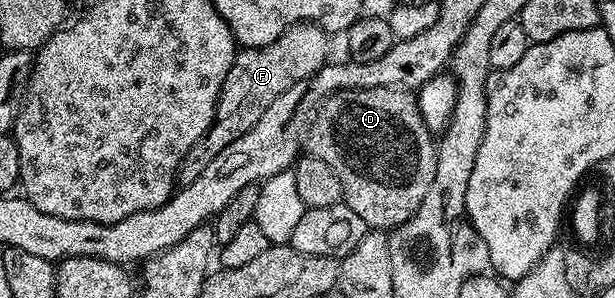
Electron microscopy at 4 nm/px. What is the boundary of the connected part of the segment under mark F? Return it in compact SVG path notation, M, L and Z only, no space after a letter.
M301 23L290 24L277 39L264 48L243 48L236 51L235 61L229 70L229 74L223 83L223 89L219 95L219 101L215 107L215 120L211 128L198 140L189 150L189 154L184 158L179 169L178 179L183 184L191 184L245 130L253 130L257 126L257 118L269 110L269 105L278 98L280 94L285 94L289 86L297 86L305 78L312 76L317 70L321 70L323 65L328 63L331 52L331 44L328 33L324 32L317 24Z

